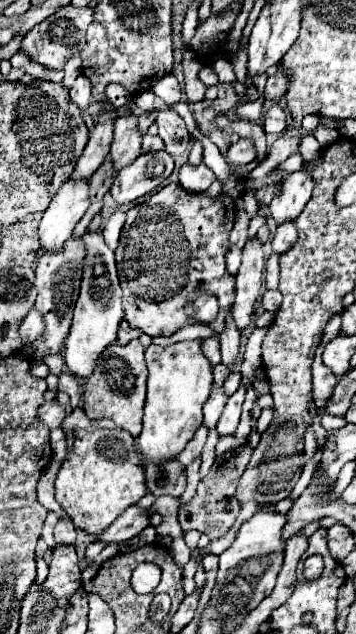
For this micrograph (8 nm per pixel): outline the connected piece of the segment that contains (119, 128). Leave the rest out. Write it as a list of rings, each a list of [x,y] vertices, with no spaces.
[[[124,114],[114,122],[114,142],[110,144],[110,154],[108,154],[112,158],[114,174],[118,174],[122,168],[134,162],[134,158],[142,154],[140,150],[142,138],[138,136],[136,124],[138,120],[134,118],[134,114]]]

